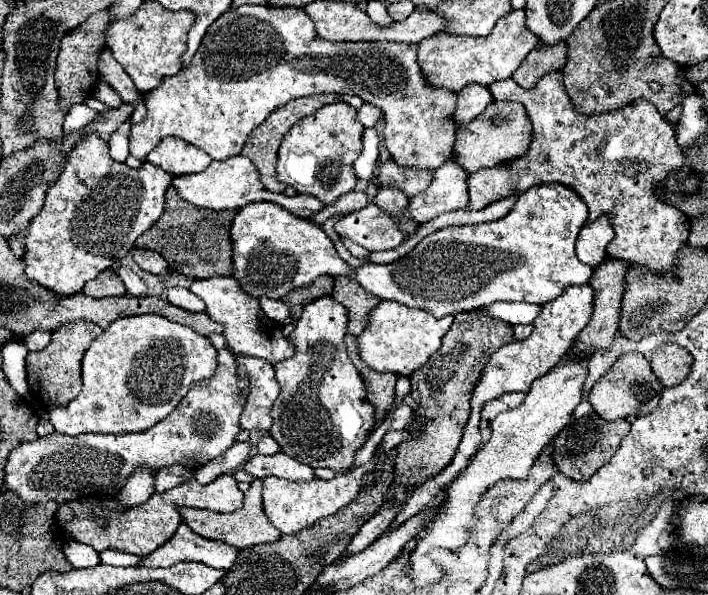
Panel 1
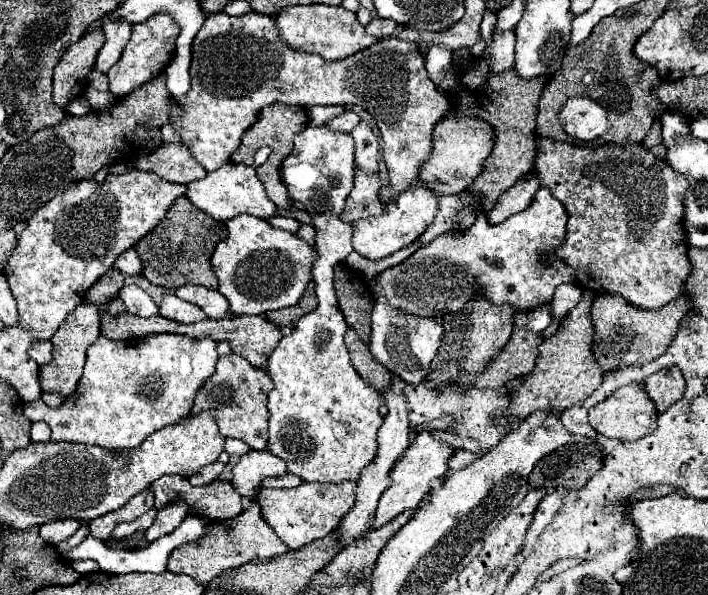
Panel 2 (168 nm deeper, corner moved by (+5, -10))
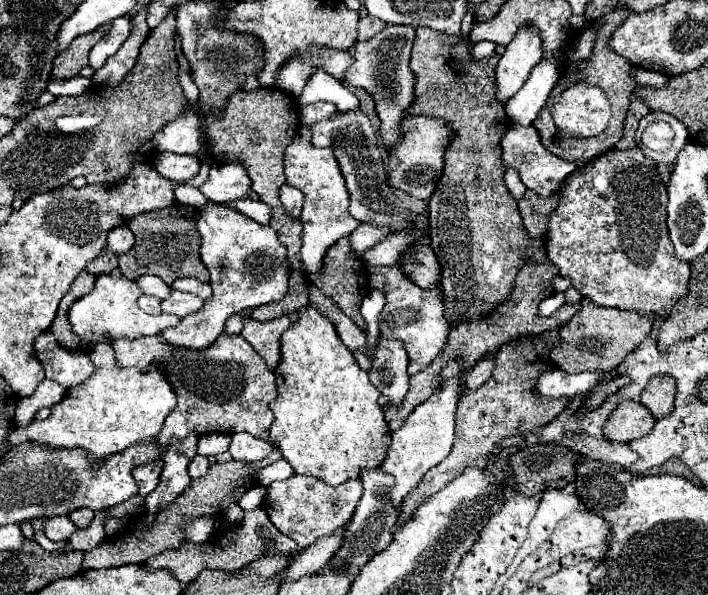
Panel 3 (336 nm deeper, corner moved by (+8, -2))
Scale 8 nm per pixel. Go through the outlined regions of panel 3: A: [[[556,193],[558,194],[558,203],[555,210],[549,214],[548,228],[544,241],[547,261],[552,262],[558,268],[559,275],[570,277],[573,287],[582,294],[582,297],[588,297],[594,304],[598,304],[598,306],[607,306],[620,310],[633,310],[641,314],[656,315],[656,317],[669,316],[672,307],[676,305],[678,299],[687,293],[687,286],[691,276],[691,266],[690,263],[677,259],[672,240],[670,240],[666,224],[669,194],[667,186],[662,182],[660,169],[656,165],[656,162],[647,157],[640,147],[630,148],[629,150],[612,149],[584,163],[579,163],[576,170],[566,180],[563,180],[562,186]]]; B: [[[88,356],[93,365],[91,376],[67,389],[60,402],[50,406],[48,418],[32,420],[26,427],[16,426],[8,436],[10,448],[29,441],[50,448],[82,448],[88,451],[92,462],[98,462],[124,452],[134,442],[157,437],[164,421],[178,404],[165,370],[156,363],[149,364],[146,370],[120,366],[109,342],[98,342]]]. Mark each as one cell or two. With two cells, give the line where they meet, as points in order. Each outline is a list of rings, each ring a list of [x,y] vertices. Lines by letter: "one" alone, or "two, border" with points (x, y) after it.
A: one
B: one

